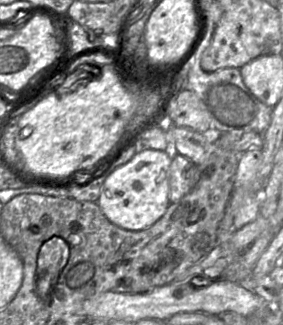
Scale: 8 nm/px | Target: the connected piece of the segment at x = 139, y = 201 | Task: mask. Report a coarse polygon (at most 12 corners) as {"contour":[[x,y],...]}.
{"contour":[[138,148],[105,179],[104,216],[147,229],[170,204],[171,151]]}

